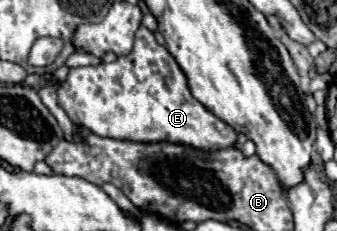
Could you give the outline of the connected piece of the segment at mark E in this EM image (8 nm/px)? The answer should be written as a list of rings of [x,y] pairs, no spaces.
[[[140,26],[136,32],[134,48],[130,54],[120,56],[112,64],[80,66],[72,68],[68,78],[58,86],[58,104],[70,116],[76,126],[82,126],[96,136],[132,140],[132,142],[184,142],[184,146],[196,146],[196,150],[224,150],[224,146],[236,146],[236,130],[208,112],[188,90],[188,82],[172,54],[160,46],[154,34]]]

